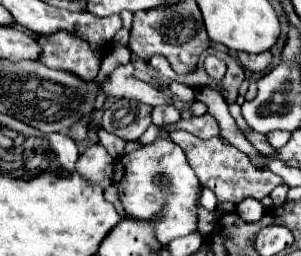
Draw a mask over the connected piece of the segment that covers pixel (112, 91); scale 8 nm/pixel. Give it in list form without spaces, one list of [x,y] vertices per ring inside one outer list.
[[[131,63],[127,65],[119,65],[109,79],[103,81],[103,89],[107,95],[113,97],[129,97],[129,99],[139,99],[151,107],[155,105],[163,105],[163,101],[169,103],[169,95],[167,99],[163,99],[163,91],[159,91],[153,85],[147,85],[143,81],[137,81],[135,77],[131,77]]]

